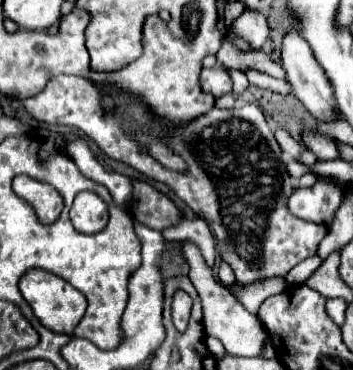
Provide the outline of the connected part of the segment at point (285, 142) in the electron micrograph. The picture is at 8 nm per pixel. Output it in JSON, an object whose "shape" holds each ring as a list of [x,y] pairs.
{"shape":[[[282,128],[276,130],[275,138],[280,145],[282,151],[281,160],[285,165],[294,159],[299,160],[300,154],[304,150],[300,142],[297,142],[288,131]]]}

